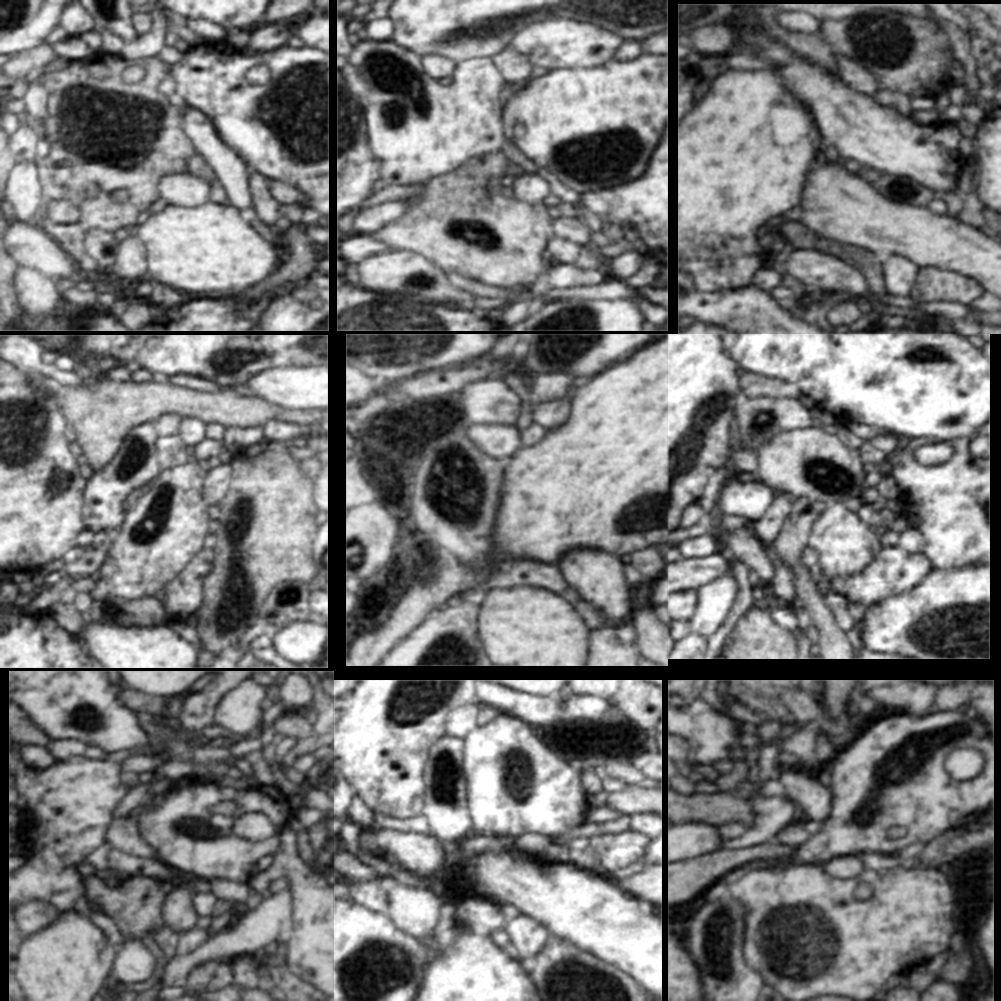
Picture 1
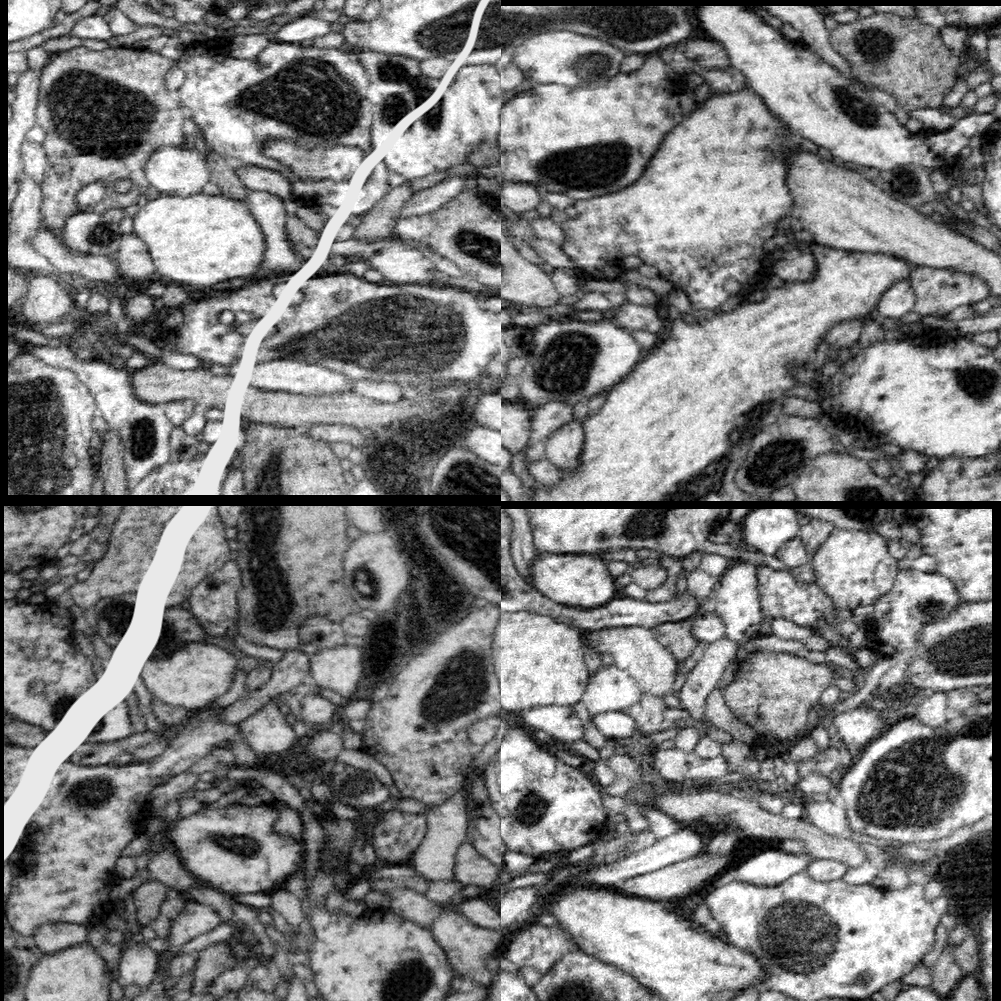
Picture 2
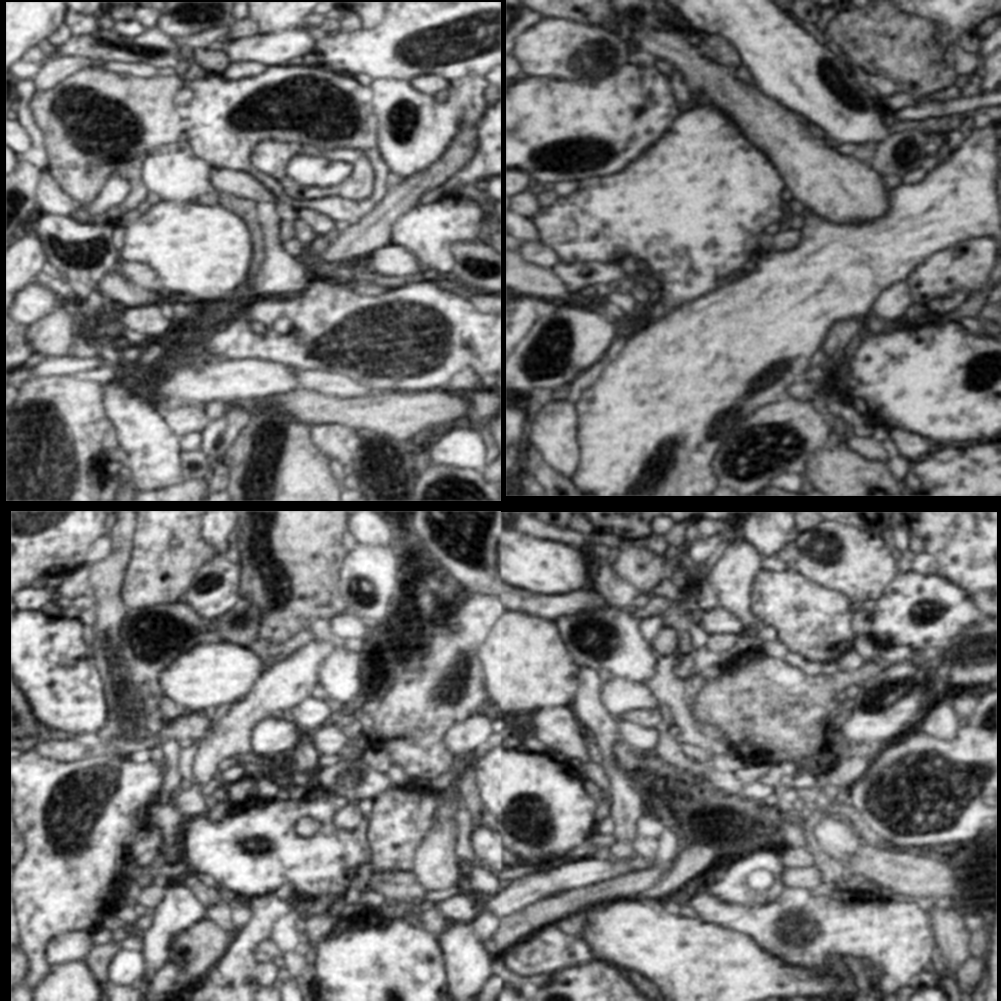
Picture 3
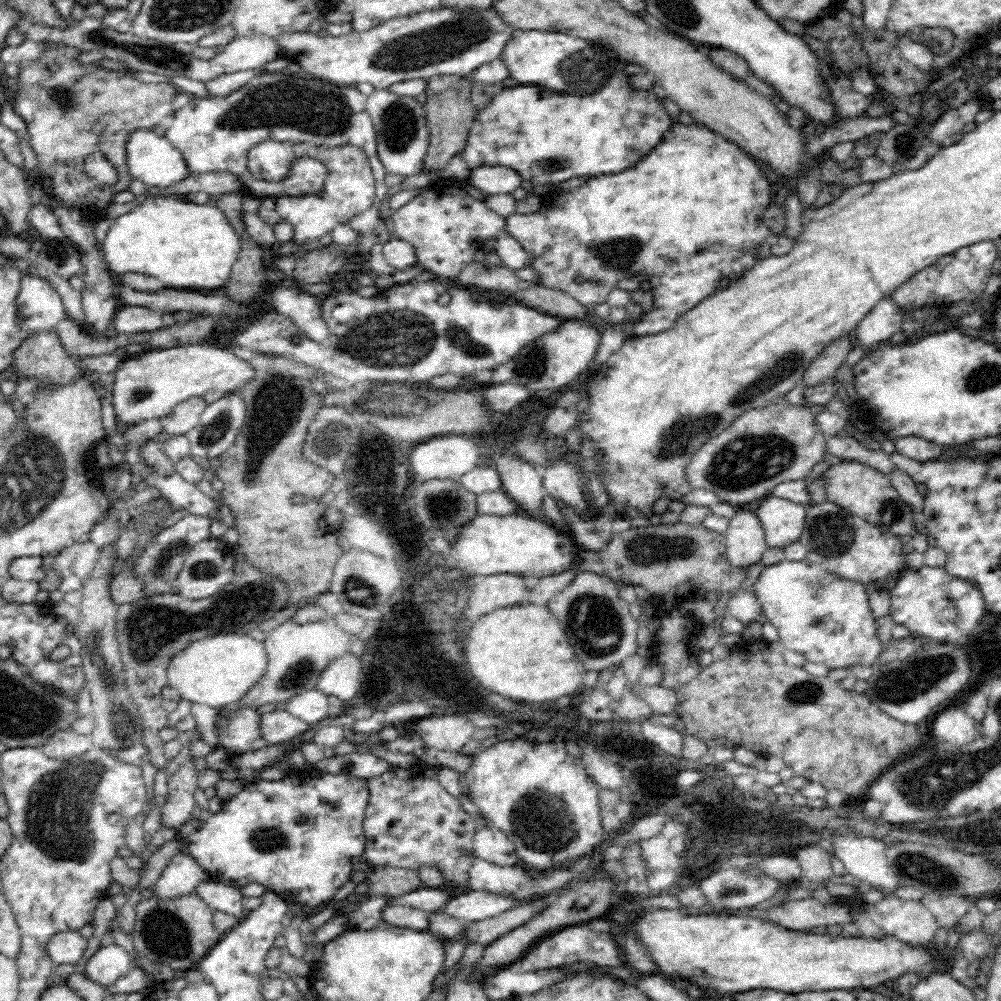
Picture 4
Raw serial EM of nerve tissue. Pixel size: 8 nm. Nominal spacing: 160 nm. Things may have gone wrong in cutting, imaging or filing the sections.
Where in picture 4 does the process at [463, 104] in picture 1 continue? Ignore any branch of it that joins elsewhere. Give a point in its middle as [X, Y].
[403, 136]

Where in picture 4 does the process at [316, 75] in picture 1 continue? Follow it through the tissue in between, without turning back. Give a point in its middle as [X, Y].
[215, 134]

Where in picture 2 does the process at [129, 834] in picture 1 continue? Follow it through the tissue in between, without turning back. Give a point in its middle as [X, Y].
[165, 868]

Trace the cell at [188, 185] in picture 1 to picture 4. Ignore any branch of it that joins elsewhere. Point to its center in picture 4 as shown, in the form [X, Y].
[154, 161]

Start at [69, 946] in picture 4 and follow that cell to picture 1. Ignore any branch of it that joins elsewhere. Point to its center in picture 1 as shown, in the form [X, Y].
[32, 916]

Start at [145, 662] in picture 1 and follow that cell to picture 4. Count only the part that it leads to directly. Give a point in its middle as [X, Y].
[216, 672]

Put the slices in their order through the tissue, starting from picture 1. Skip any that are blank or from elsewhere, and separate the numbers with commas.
1, 2, 3, 4

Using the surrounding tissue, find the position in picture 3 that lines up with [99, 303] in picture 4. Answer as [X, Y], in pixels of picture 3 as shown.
[105, 304]

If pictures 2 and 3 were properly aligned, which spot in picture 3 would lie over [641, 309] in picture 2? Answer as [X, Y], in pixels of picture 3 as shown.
[630, 290]

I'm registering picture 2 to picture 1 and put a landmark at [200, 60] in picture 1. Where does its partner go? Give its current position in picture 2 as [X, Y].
[204, 52]

